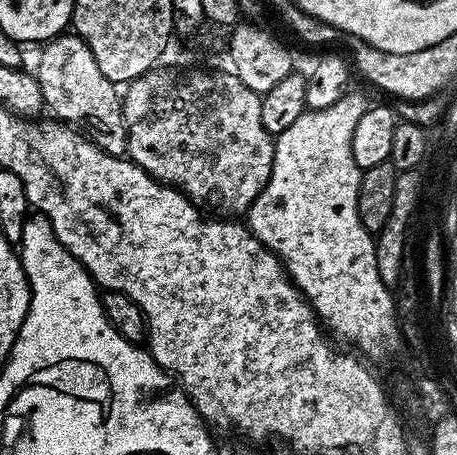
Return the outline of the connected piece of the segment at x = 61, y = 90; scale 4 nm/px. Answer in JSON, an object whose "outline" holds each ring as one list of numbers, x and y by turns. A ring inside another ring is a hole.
{"outline":[[62,34,44,41,37,56,35,77,42,91,44,107,56,119,76,126,96,148,102,148,109,156,124,157,125,115,121,113,122,93,118,85,112,84,99,70,95,54,87,50,87,42,75,34]]}

